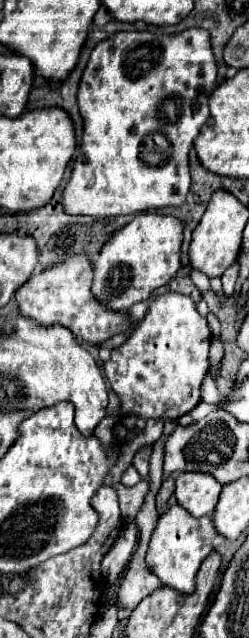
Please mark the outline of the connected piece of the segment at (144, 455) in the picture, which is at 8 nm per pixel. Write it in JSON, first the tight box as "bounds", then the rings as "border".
{"bounds":[133,444,153,477],"border":[[[152,444],[145,445],[145,447],[141,447],[141,449],[135,453],[135,457],[133,457],[133,467],[139,471],[141,477],[147,477],[147,467],[149,467],[151,449],[153,449]]]}

